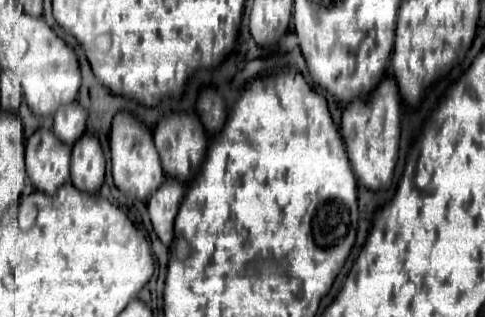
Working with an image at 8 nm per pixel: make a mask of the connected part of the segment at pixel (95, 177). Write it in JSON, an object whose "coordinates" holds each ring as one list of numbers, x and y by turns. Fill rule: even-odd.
{"coordinates":[[83,134,73,144,71,154,71,182,77,190,99,192,105,178,105,156,97,136]]}

